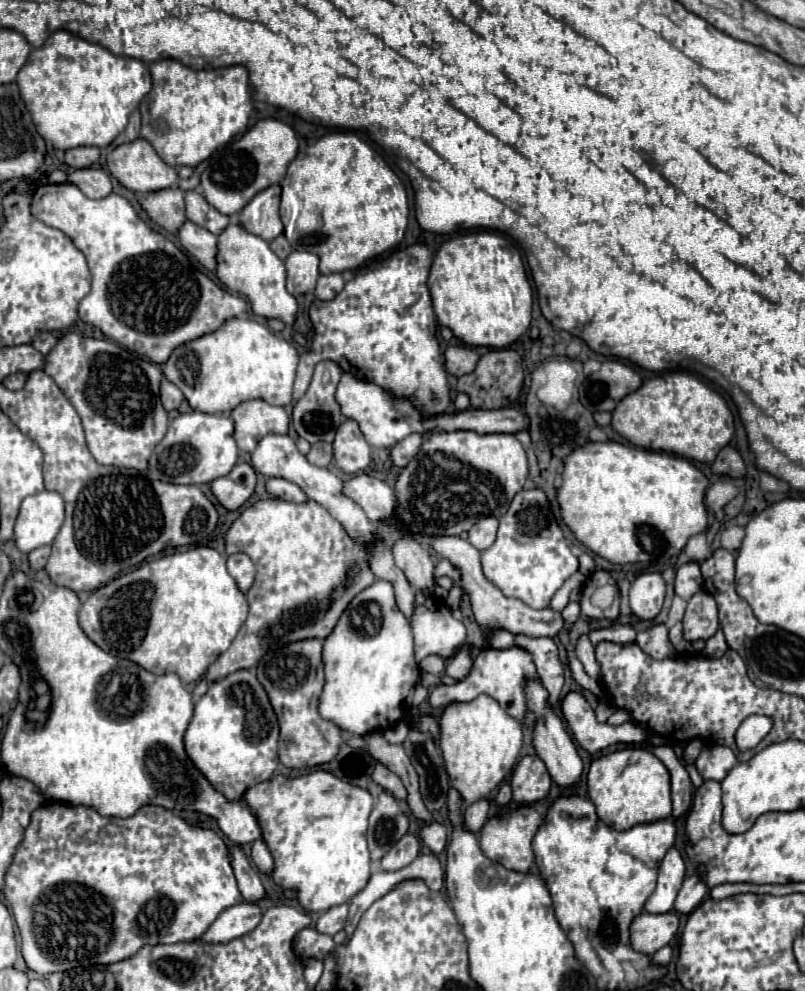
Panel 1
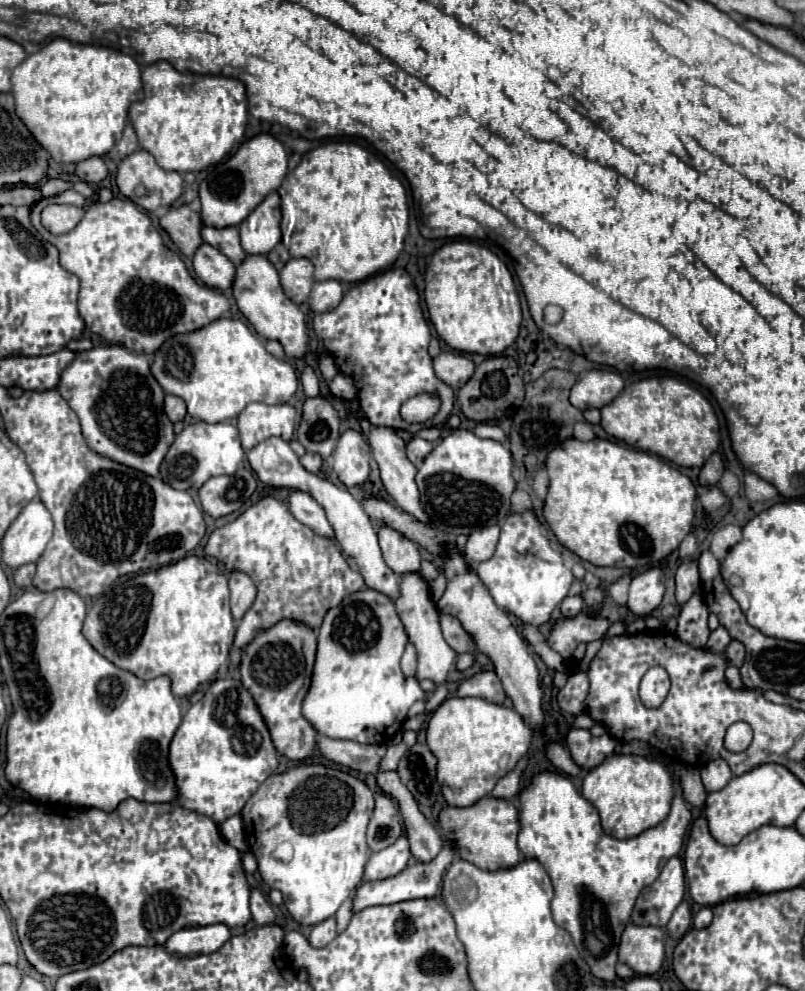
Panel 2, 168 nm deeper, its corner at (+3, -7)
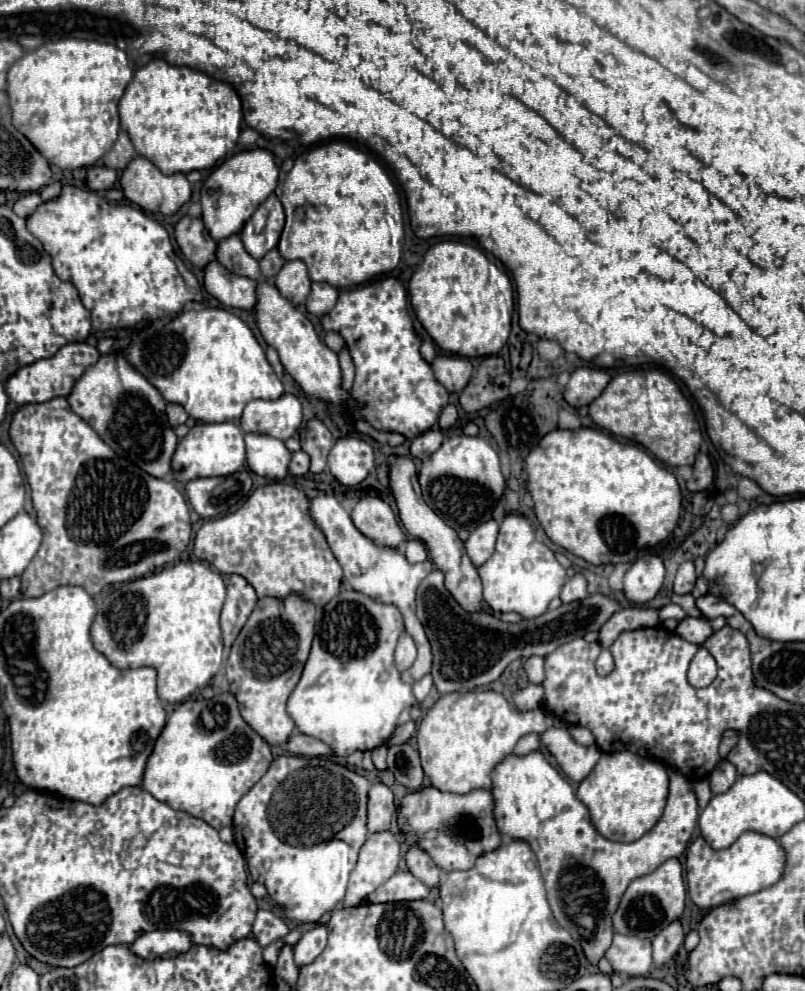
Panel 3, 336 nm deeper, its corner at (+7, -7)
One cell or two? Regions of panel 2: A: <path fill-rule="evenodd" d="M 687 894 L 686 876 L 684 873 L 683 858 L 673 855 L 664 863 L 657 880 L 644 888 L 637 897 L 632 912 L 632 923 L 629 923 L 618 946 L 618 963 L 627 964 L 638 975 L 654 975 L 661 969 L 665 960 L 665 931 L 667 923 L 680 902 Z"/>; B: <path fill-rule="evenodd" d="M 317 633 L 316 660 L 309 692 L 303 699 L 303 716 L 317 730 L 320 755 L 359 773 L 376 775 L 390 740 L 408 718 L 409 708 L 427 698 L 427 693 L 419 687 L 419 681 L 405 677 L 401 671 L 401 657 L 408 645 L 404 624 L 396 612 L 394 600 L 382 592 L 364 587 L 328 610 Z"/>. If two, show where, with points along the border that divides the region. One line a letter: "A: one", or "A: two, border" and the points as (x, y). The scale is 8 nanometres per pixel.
A: two, border (632, 923), (637, 925), (654, 925), (664, 930)
B: two, border (318, 735), (353, 739), (361, 743), (387, 744)

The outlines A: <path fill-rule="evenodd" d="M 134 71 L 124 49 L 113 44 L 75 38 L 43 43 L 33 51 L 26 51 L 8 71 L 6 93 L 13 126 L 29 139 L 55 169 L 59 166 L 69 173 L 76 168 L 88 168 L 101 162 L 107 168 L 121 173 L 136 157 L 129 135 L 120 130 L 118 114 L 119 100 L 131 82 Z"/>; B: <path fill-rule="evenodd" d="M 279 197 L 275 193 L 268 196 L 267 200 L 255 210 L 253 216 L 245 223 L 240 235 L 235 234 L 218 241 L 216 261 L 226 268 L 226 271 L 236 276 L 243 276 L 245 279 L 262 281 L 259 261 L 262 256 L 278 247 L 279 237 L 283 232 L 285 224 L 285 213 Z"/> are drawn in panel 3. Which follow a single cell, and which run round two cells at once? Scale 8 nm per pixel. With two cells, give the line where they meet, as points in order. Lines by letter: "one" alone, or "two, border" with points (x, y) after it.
A: two, border (120, 130), (112, 146), (100, 159), (101, 161)
B: two, border (240, 235), (239, 237), (244, 248), (257, 260)

